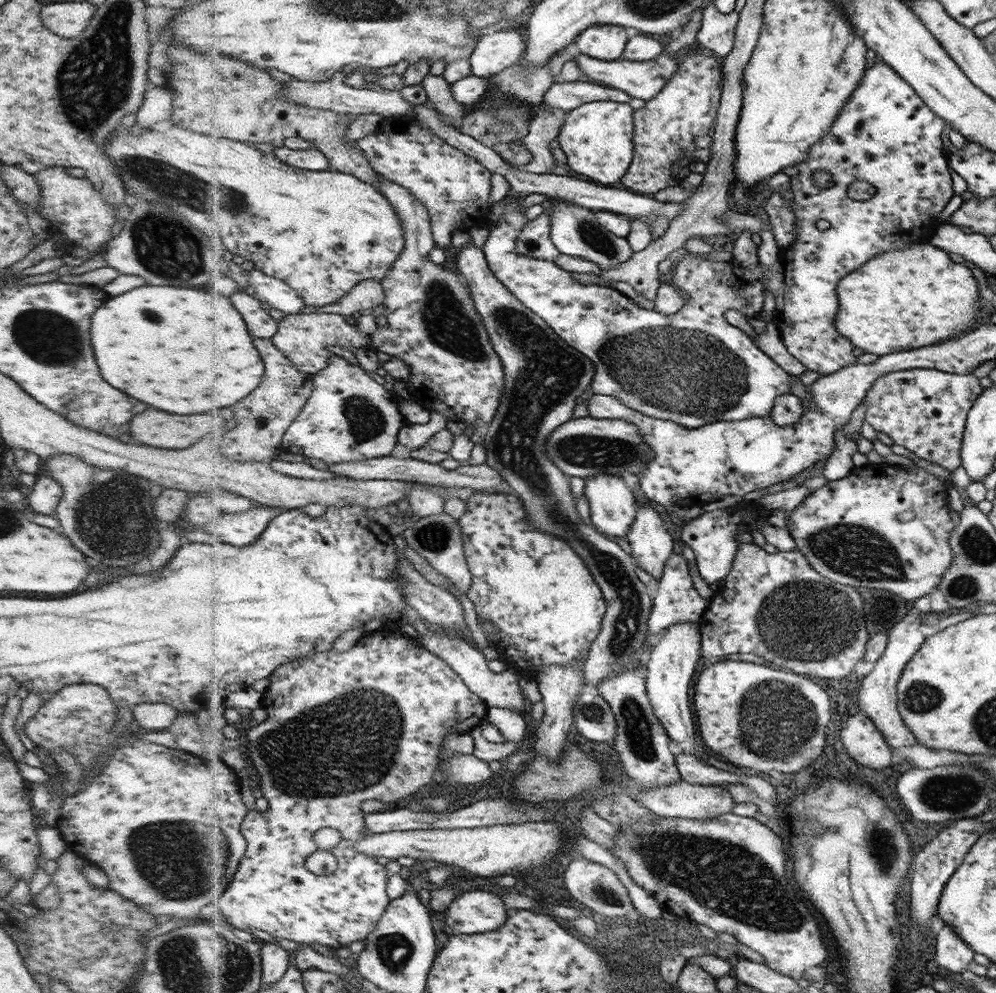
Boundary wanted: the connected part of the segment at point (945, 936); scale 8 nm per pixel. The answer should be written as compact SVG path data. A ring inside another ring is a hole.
M933 917L931 927L937 934L935 960L938 966L950 972L963 973L965 966L974 958L974 949L960 938L954 928L938 917Z

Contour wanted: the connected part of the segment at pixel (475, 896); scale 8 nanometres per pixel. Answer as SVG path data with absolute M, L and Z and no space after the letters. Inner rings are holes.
M479 890L459 893L445 913L456 934L471 935L498 930L509 918L508 911L502 897Z

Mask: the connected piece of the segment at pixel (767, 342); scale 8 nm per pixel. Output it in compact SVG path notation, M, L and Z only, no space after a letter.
M774 321L767 323L766 331L758 334L758 346L762 349L762 352L766 352L778 365L781 365L781 368L786 373L798 377L806 372L806 366L799 360L796 360L785 347L781 331Z

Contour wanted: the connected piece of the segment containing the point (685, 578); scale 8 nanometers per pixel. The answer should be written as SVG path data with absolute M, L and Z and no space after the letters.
M676 553L674 556L670 556L665 564L664 574L660 578L660 587L663 594L653 599L654 608L649 619L652 641L668 627L673 627L674 624L680 624L680 622L698 623L709 604L707 600L697 594L688 569L688 563L682 554Z

